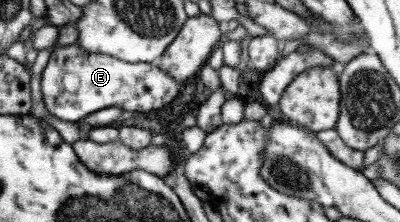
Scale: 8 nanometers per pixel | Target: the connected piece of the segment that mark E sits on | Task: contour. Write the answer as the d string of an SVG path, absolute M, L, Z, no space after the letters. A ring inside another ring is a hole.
M76 44L57 49L52 47L49 55L41 72L40 95L46 111L62 121L75 122L106 107L122 107L122 111L140 112L145 115L152 109L160 109L166 103L170 103L181 91L181 84L174 82L155 63L129 63L98 53L86 53Z

